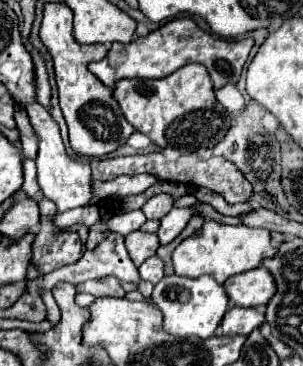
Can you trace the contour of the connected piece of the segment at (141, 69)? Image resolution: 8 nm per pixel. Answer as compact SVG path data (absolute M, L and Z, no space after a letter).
M176 18L162 28L150 32L144 38L136 38L130 44L120 44L114 42L108 50L108 54L98 60L90 62L88 68L98 76L102 84L108 88L114 88L114 84L122 78L146 78L146 80L156 80L156 78L166 78L184 64L198 62L204 64L212 76L214 88L222 88L224 84L236 84L242 72L244 62L248 60L248 54L254 46L252 38L242 38L242 40L226 40L226 38L214 38L208 32L200 30L194 20L190 18Z

